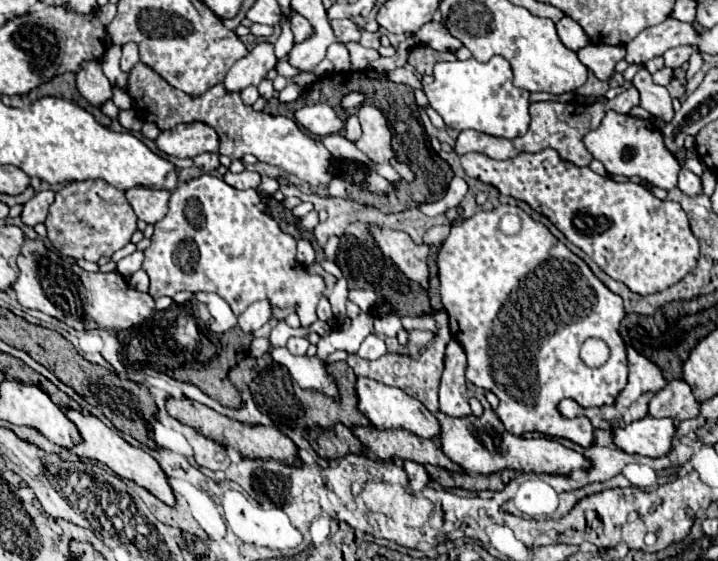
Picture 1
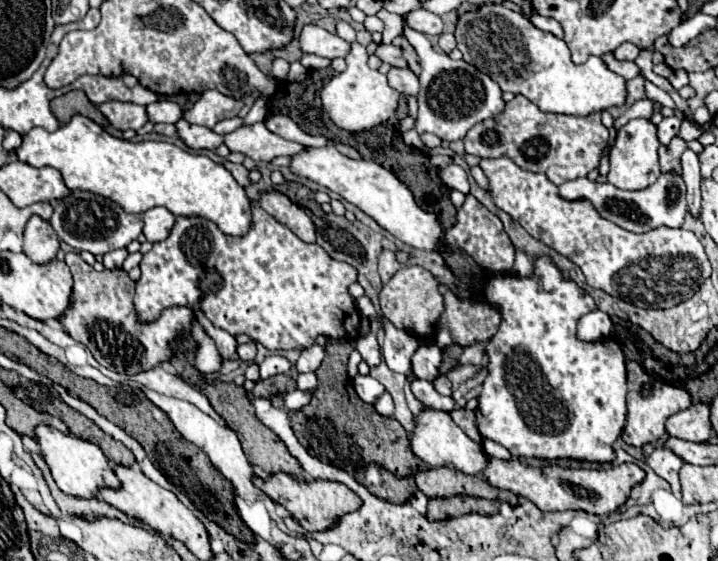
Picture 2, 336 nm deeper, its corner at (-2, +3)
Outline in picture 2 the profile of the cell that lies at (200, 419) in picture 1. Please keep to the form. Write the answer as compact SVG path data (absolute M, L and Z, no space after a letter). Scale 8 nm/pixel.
M276 472L276 474L268 474L266 478L254 476L254 484L264 494L268 494L274 502L280 502L306 532L324 530L324 528L332 526L338 516L342 516L342 514L346 514L350 510L356 510L362 504L362 500L346 484L332 482L332 480L300 482L298 478L294 478L294 476L286 474L286 472Z

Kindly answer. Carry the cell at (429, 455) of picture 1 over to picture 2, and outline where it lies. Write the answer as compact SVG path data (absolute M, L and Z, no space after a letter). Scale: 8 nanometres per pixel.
M448 466L416 472L414 482L428 498L466 494L466 496L476 496L476 498L498 498L502 502L516 506L516 496L512 492L490 486L490 482L486 482L482 476L470 476Z

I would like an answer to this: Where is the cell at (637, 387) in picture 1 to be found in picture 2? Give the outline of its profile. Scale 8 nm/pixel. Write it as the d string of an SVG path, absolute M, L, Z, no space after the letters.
M628 362L626 368L628 368L628 398L626 398L628 418L626 418L626 428L622 432L622 440L626 444L640 448L646 442L654 442L654 440L662 438L666 418L670 414L690 406L692 400L686 390L672 386L672 384L666 384L666 382L658 382L652 376L648 376L638 362Z

